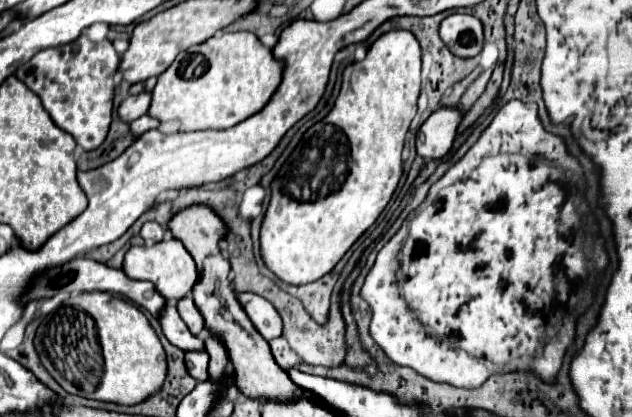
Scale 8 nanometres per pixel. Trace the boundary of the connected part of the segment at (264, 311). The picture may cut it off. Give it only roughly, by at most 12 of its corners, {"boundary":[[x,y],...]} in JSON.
{"boundary":[[238,294],[264,340],[282,336],[282,318],[266,298]]}

